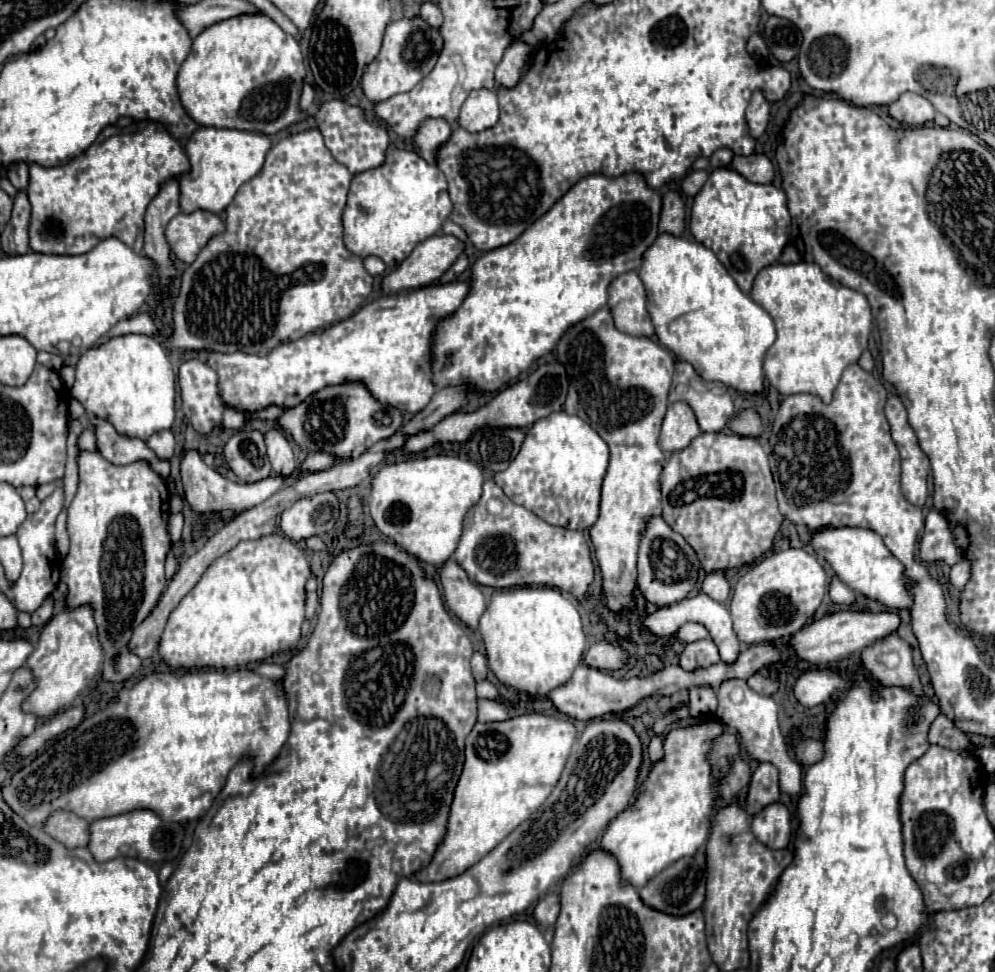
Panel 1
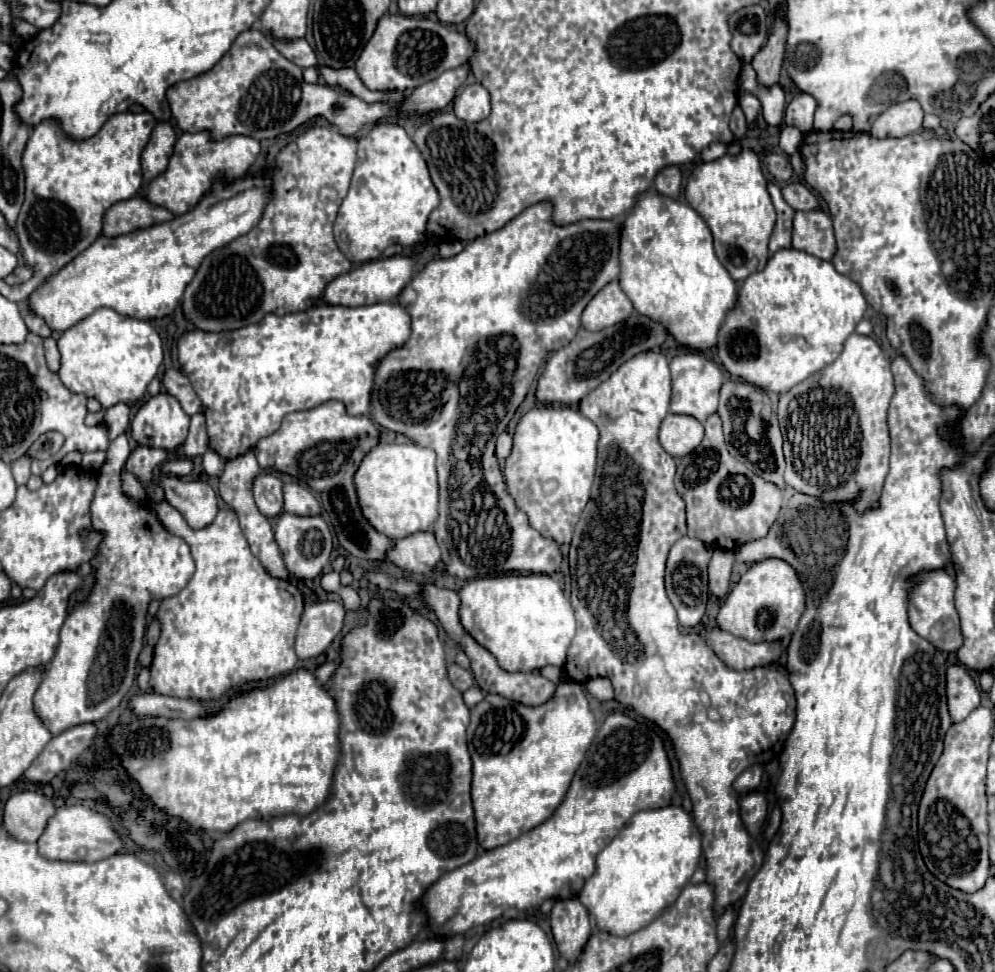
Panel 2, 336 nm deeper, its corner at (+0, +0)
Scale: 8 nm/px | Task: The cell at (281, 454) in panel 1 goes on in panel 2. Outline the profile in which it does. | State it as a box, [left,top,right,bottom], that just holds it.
[283,482,319,514]

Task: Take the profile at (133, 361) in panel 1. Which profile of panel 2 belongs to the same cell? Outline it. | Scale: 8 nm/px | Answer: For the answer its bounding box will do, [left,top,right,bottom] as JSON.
[57,308,163,408]

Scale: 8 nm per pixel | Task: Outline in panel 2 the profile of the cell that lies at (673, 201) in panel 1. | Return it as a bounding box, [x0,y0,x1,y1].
[655,166,681,198]

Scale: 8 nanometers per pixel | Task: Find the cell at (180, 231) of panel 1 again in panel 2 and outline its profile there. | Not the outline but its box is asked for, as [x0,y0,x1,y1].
[103,196,175,236]

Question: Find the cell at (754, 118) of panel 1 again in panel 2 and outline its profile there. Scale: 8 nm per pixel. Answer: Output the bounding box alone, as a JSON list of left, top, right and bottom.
[753,20,787,86]

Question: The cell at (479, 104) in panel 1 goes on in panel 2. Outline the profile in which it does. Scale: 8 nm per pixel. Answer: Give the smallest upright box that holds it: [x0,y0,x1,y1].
[453,84,491,122]

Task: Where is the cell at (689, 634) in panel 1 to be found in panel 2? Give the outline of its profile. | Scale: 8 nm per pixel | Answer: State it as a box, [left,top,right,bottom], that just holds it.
[717,558,805,642]

